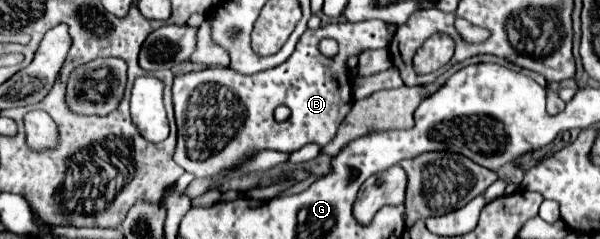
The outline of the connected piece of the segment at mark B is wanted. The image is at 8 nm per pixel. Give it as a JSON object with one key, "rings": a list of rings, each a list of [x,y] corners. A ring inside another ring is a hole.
{"rings":[[[367,20],[367,22],[345,22],[345,24],[327,24],[319,26],[315,30],[307,30],[303,38],[299,38],[295,52],[287,62],[283,62],[277,68],[263,70],[259,74],[239,74],[231,68],[205,68],[199,72],[187,72],[179,74],[173,80],[173,106],[175,106],[175,120],[177,120],[177,150],[175,150],[175,162],[195,178],[207,178],[223,168],[229,168],[243,160],[247,154],[263,148],[279,150],[279,152],[293,152],[303,148],[305,144],[329,144],[343,118],[353,106],[351,96],[351,84],[347,78],[345,60],[349,56],[361,54],[363,50],[375,48],[375,40],[385,40],[385,44],[391,42],[391,34],[387,32],[385,24],[379,20]],[[323,38],[333,38],[339,42],[339,52],[333,58],[327,58],[319,52],[319,42]],[[277,106],[287,106],[291,110],[291,116],[285,122],[277,122],[273,118],[273,112]]]}

